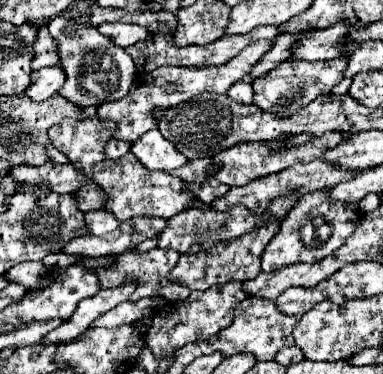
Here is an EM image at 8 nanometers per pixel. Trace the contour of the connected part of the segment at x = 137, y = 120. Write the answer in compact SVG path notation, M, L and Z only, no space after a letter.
M259 40L255 44L249 44L233 60L229 60L223 66L207 66L207 68L159 66L149 74L139 74L131 86L131 92L127 96L123 96L121 100L101 104L97 108L97 116L101 120L117 122L117 130L115 130L113 138L135 142L141 134L157 128L157 120L153 118L153 108L171 108L175 104L189 100L191 96L201 94L201 92L225 94L231 88L231 84L243 80L247 76L247 72L251 72L251 64L255 64L255 60L259 60L259 56L263 56L263 52L267 52L267 48L271 48L271 44L275 44L275 42L273 40Z

